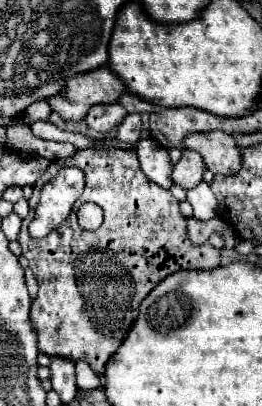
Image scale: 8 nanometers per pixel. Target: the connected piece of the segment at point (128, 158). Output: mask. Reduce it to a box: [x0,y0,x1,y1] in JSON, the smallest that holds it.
[17,147,219,375]

